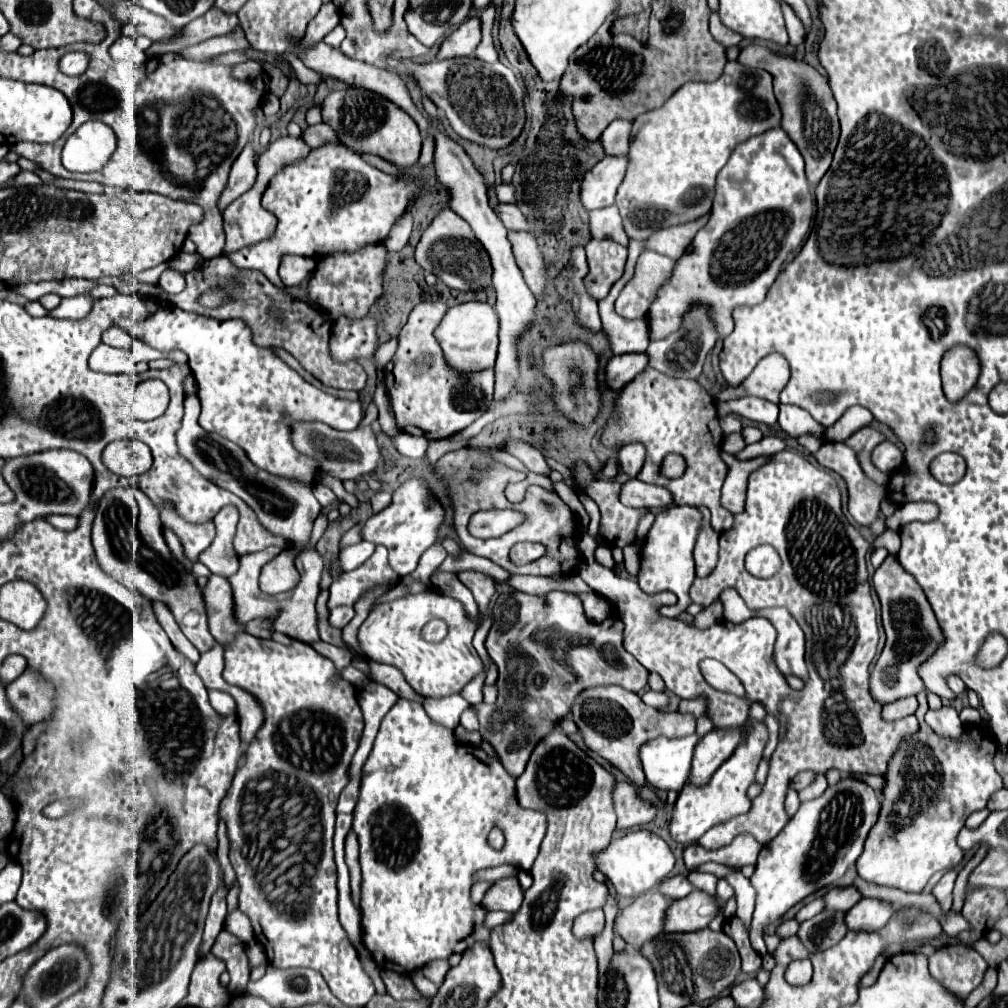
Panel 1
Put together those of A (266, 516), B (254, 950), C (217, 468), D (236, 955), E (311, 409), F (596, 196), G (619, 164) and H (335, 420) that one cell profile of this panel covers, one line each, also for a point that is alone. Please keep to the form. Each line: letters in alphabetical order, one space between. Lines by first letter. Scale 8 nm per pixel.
A C
B
D
E H
F G

